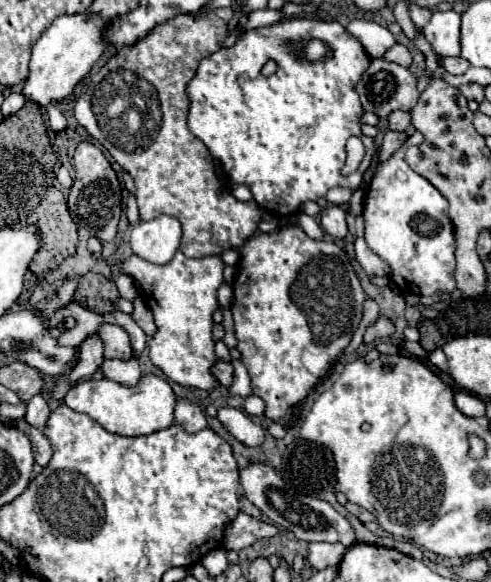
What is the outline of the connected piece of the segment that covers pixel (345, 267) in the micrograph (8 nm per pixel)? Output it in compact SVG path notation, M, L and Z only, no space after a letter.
M299 227L275 235L251 237L241 249L241 271L233 283L233 319L241 361L249 371L251 389L265 401L265 417L279 421L291 407L301 405L313 387L331 371L333 361L349 345L359 325L365 293L347 253L333 241L313 241Z

